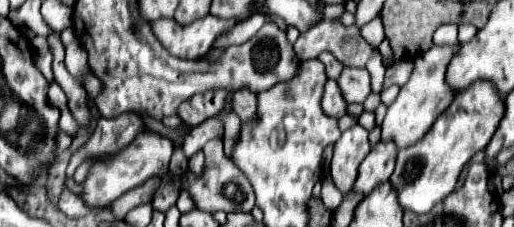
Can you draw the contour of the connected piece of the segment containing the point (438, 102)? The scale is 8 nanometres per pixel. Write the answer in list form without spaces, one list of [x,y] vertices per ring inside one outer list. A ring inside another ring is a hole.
[[[433,45],[429,51],[425,51],[421,57],[415,59],[415,69],[411,73],[411,79],[401,87],[397,99],[389,105],[387,115],[383,119],[383,125],[381,125],[383,143],[393,141],[399,150],[417,143],[431,129],[437,117],[449,107],[455,93],[445,83],[445,69],[453,53],[455,53],[455,47]]]

